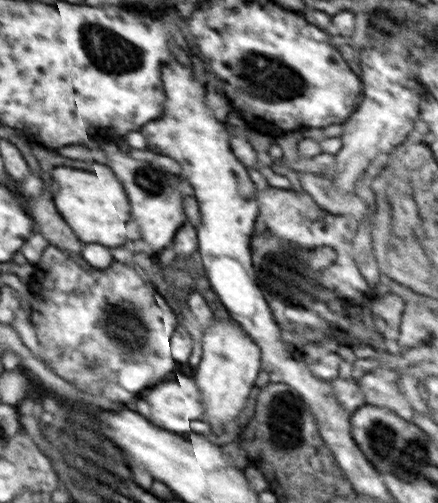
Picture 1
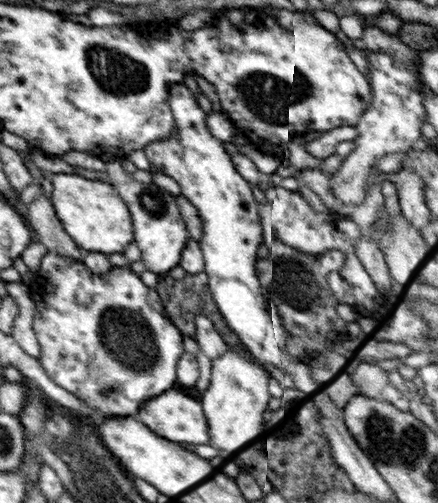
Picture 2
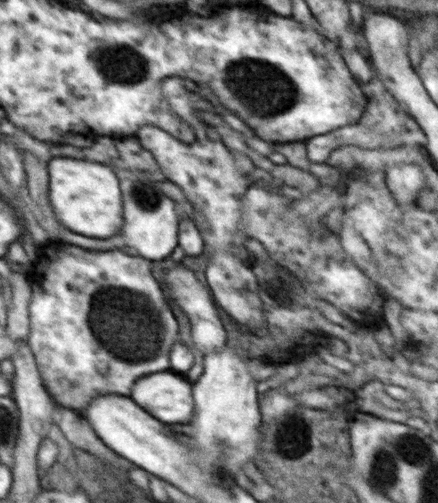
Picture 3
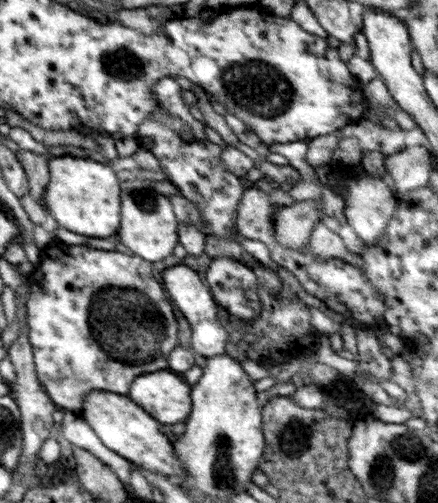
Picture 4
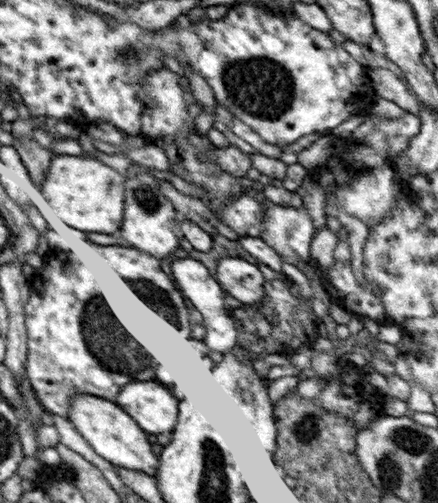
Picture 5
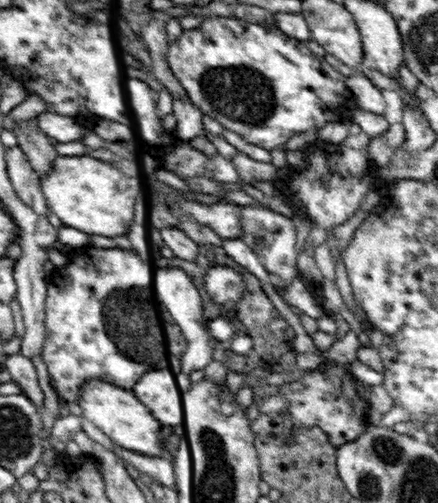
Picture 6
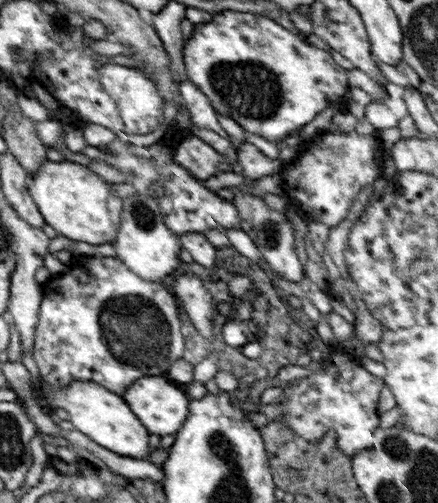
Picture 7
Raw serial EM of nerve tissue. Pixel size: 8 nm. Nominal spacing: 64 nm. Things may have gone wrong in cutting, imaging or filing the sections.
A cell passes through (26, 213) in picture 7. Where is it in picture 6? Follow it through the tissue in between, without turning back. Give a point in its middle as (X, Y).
(26, 182)

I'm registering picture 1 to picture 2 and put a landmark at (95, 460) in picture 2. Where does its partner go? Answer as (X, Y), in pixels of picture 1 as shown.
(90, 448)

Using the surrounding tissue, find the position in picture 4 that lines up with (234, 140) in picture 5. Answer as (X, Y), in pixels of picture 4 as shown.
(232, 141)

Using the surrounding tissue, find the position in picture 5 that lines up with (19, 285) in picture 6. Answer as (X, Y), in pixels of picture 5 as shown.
(4, 290)

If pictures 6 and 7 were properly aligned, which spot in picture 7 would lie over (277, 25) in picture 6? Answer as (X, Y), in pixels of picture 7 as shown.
(286, 18)

